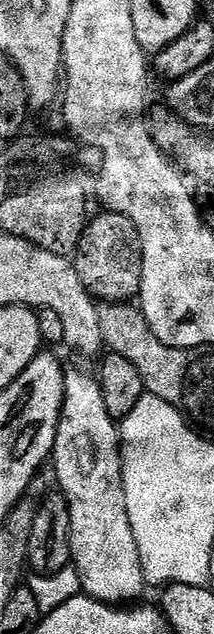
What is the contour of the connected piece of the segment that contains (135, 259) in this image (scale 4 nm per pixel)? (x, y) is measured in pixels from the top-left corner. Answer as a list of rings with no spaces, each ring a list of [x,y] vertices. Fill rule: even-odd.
[[[105,210],[101,213],[103,214],[97,217],[94,215],[88,221],[87,228],[81,236],[79,248],[73,255],[75,271],[81,276],[81,284],[85,284],[85,288],[90,292],[92,298],[100,303],[130,303],[139,293],[141,276],[143,275],[143,249],[139,239],[139,230],[123,214],[113,213],[110,210]]]

